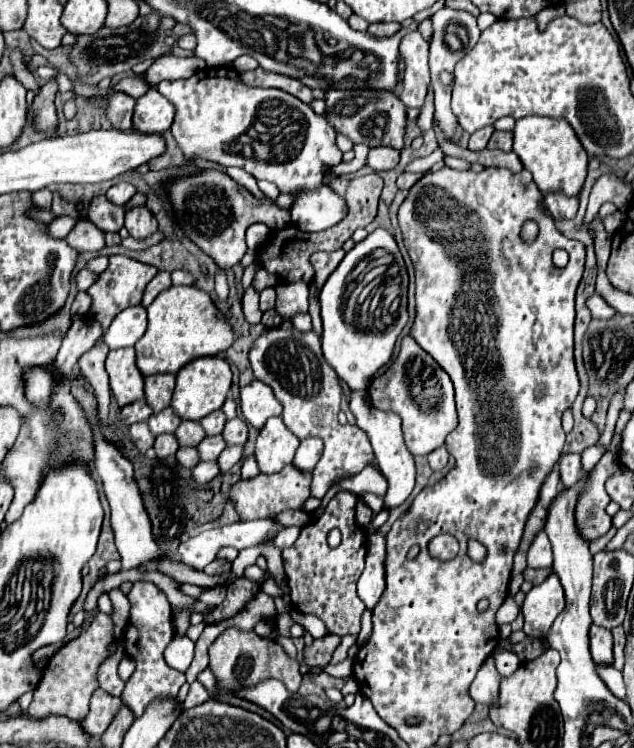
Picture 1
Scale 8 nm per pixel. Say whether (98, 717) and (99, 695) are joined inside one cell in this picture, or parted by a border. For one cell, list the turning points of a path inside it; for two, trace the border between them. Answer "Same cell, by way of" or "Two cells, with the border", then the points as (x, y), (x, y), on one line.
Same cell, by way of (97, 706)

